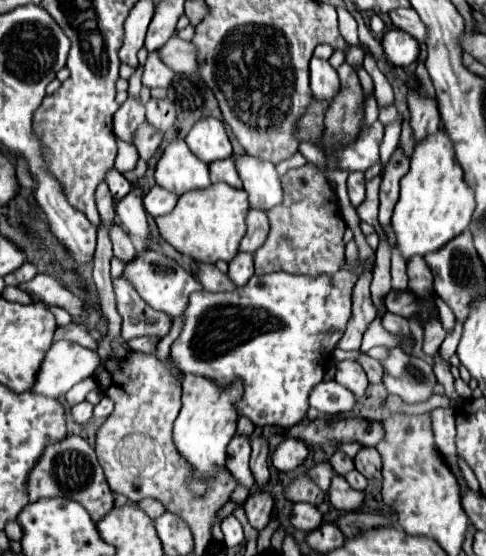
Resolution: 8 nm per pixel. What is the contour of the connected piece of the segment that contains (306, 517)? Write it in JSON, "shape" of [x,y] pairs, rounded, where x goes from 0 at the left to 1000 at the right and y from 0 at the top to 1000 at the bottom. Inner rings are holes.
{"shape":[[[613,903],[601,914],[597,939],[605,942],[605,950],[626,953],[626,957],[638,957],[638,953],[650,953],[663,942],[663,924],[658,924],[658,917],[646,906]]]}

